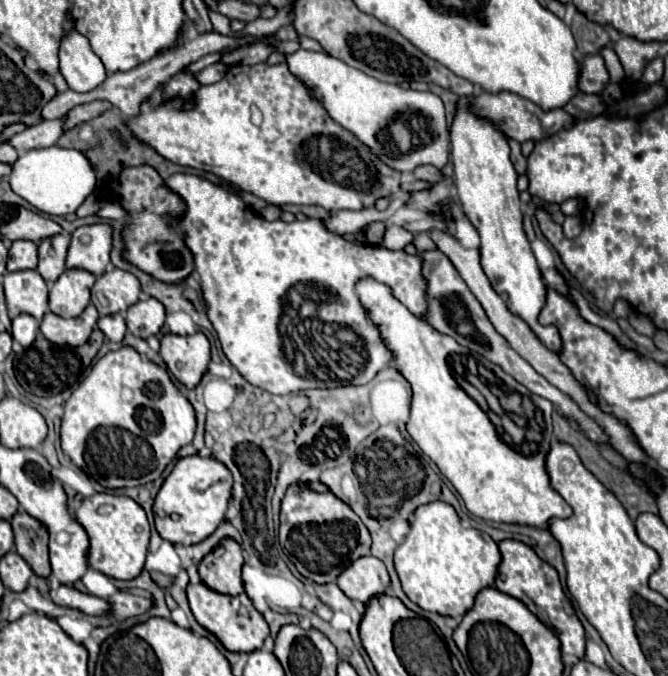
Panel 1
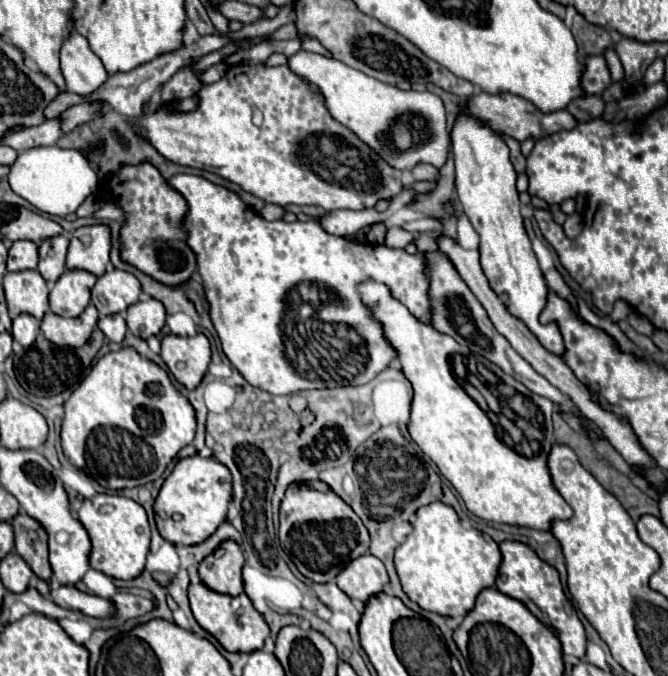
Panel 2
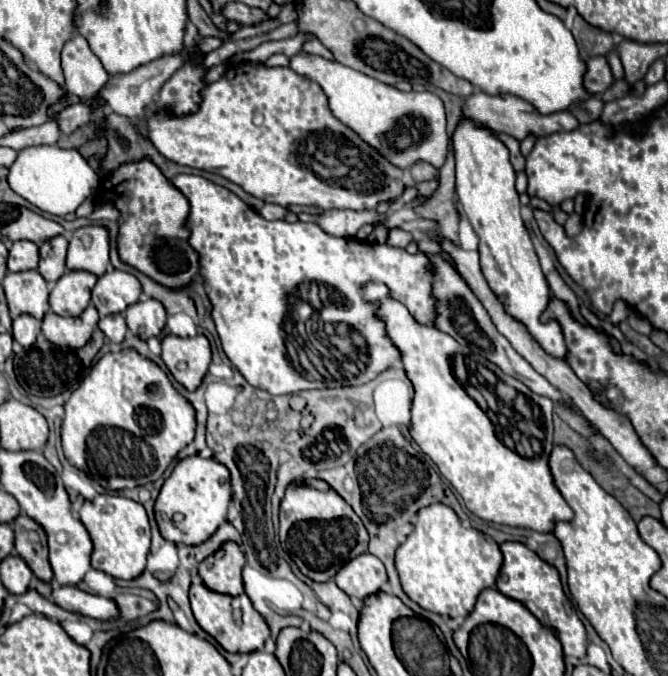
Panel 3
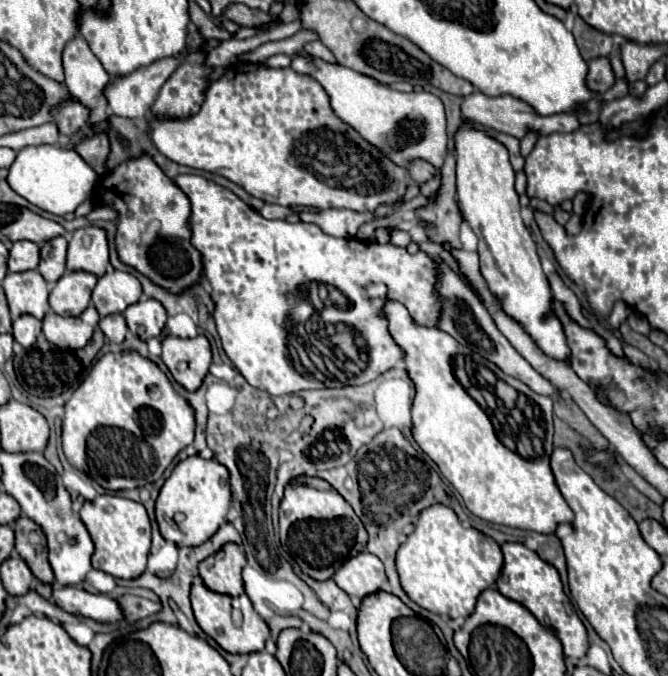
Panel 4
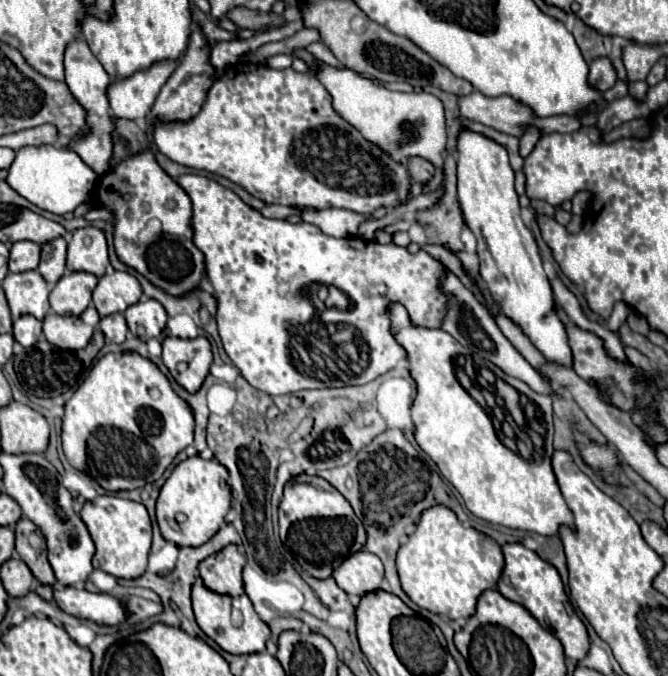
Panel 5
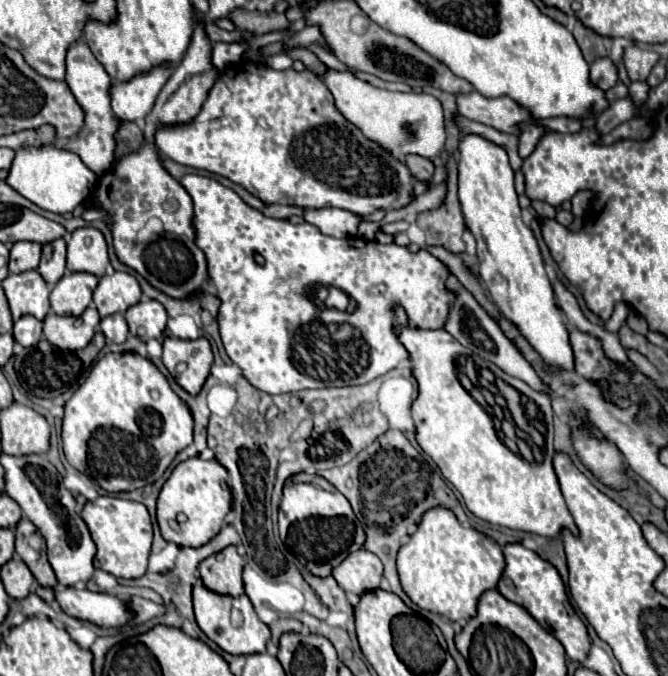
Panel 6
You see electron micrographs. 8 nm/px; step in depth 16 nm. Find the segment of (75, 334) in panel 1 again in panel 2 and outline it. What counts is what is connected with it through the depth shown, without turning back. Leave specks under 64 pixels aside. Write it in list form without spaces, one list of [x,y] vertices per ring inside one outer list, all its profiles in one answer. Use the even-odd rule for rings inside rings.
[[[92,304],[78,318],[62,318],[54,312],[48,312],[42,320],[42,334],[56,346],[80,348],[88,342],[96,322],[98,312]]]

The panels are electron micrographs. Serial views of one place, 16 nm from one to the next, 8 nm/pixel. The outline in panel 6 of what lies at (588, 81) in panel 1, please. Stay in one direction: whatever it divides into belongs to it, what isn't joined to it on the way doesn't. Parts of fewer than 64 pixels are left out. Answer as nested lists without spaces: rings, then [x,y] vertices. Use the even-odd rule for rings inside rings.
[[[598,58],[590,66],[590,80],[600,88],[600,90],[610,90],[618,82],[618,68],[610,58]]]

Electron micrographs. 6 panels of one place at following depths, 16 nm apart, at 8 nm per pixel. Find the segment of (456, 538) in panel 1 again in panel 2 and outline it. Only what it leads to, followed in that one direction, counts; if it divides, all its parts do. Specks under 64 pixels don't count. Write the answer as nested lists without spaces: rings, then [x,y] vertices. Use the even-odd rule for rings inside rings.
[[[434,502],[434,504],[428,504],[416,512],[414,530],[408,534],[406,542],[396,548],[394,560],[396,560],[396,570],[400,576],[402,588],[412,602],[416,602],[420,608],[424,608],[428,612],[456,618],[456,616],[466,616],[474,608],[476,596],[484,588],[494,586],[496,576],[498,576],[498,568],[502,562],[502,554],[500,554],[498,544],[490,536],[482,534],[476,528],[462,528],[460,518],[452,506],[442,504],[442,502]]]

